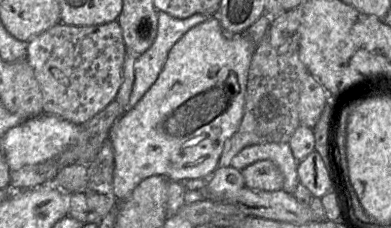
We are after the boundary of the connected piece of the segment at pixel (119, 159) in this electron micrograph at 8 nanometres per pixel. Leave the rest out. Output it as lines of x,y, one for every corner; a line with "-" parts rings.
216,17
191,28
174,44
155,83
109,130
114,154
112,184
118,202
148,177
163,176
172,181
209,178
219,167
225,144
237,131
244,114
248,72
256,46
247,34
228,35

